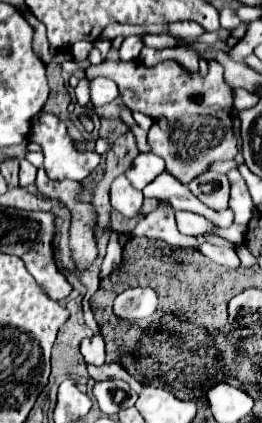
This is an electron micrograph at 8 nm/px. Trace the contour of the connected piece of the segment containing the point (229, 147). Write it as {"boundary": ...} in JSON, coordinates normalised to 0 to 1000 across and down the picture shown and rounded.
{"boundary":[[[641,139],[618,144],[588,158],[557,158],[534,144],[397,144],[382,154],[344,154],[328,163],[336,182],[412,182],[427,187],[450,210],[458,210],[458,229],[466,239],[504,258],[504,262],[534,262],[565,277],[580,277],[580,300],[565,310],[565,338],[580,348],[580,357],[618,371],[634,381],[634,404],[664,418],[679,418],[679,428],[718,433],[733,428],[756,409],[779,409],[794,385],[809,381],[870,381],[893,376],[908,362],[908,333],[885,305],[885,262],[893,262],[893,220],[885,206],[863,201],[855,182],[847,182],[847,154],[824,139],[794,144],[794,173],[725,173],[718,163],[702,163],[695,154],[679,154],[672,144]]]}

